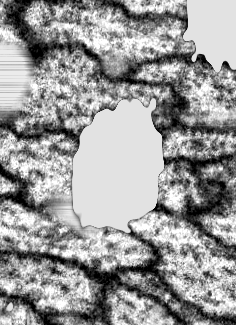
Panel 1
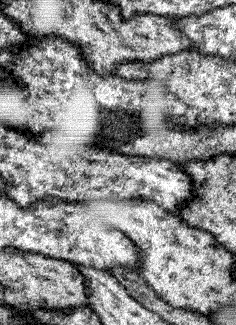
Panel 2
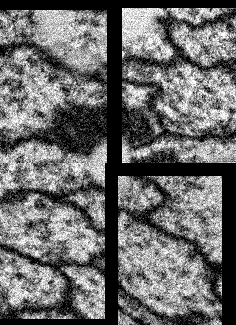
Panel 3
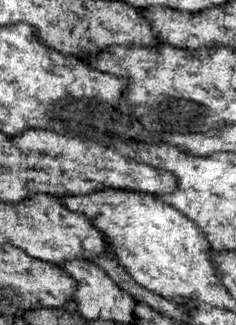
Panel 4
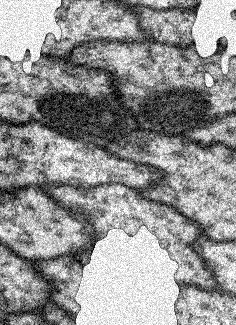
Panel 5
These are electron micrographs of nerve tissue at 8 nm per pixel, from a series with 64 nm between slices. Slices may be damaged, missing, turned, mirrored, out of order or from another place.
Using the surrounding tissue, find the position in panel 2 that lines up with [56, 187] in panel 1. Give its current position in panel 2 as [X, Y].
[55, 187]

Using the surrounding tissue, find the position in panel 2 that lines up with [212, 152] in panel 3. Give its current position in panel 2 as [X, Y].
[207, 143]

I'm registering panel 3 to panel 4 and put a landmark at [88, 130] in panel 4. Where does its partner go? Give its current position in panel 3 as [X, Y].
[76, 138]

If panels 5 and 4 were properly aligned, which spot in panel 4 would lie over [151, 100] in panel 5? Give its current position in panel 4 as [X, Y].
[141, 101]

